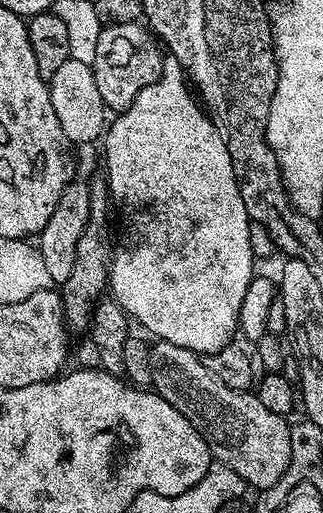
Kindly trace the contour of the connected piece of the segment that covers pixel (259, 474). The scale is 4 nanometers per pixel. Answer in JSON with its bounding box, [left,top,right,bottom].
[149,340,291,491]

